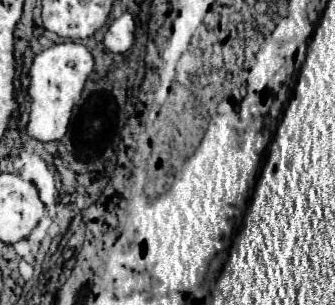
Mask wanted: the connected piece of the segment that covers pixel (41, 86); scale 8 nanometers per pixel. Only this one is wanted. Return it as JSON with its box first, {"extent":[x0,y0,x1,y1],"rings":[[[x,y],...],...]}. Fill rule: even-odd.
{"extent":[27,42,93,142],"rings":[[[77,42],[55,44],[33,58],[33,64],[29,68],[31,112],[27,122],[27,132],[31,138],[35,138],[37,142],[55,142],[65,136],[71,112],[81,98],[87,76],[92,72],[93,56],[83,44]]]}

